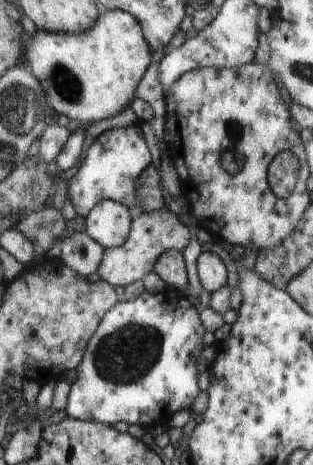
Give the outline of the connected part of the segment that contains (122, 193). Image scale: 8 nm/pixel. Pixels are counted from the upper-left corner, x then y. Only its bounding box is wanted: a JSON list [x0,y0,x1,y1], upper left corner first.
[69,125,152,217]

